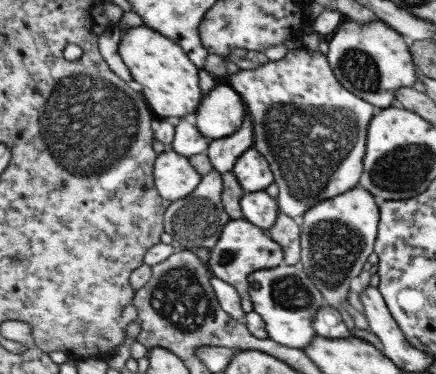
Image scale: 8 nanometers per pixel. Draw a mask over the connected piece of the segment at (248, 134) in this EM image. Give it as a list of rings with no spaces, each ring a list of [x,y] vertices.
[[[245,114],[240,127],[232,135],[211,140],[206,153],[211,167],[219,174],[230,172],[236,158],[248,148],[252,148],[253,129],[249,115]]]

